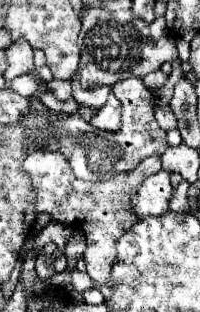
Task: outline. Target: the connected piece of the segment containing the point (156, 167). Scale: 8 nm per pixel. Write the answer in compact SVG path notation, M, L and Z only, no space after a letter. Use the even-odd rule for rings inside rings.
M36 151L28 155L22 163L22 171L28 173L34 197L32 205L36 207L36 213L48 213L52 221L58 221L66 227L78 229L86 237L86 273L110 287L110 269L116 261L116 243L122 237L122 233L136 221L136 217L128 211L130 203L130 193L138 189L138 185L148 177L160 171L160 157L152 155L146 157L136 169L128 173L114 175L110 181L98 181L98 183L86 183L74 177L72 167L66 157L60 153L46 153L46 151Z

